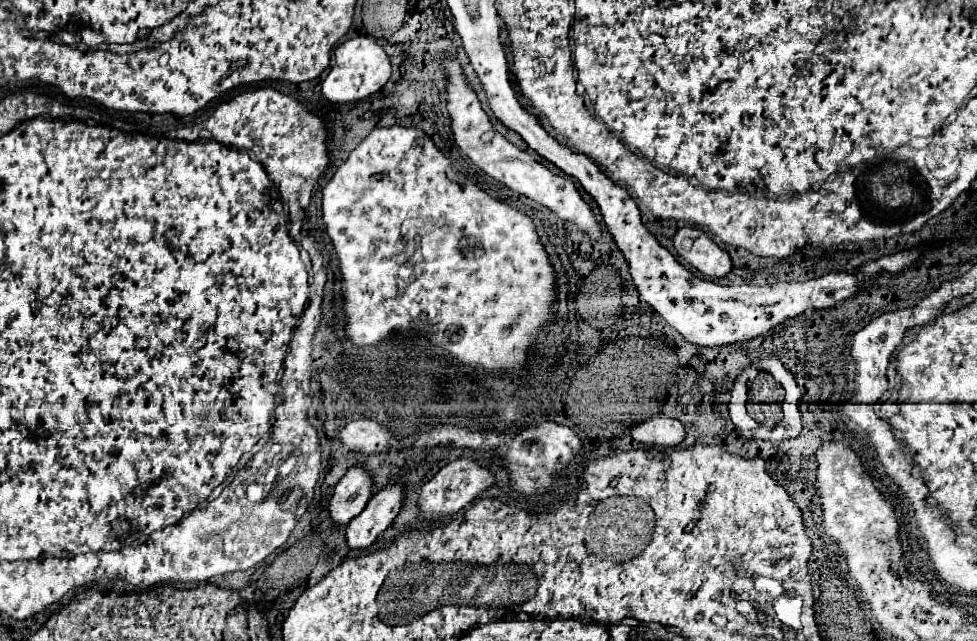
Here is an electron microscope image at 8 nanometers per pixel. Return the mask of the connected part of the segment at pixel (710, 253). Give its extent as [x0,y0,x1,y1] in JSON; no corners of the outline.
[673,226,733,278]

